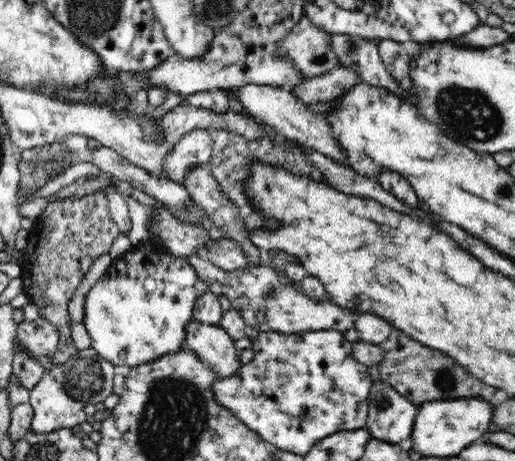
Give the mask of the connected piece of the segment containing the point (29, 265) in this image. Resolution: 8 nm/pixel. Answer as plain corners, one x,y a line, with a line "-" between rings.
102,191
85,193
81,197
56,199
50,196
48,199
47,207
28,231
27,246
19,258
20,278
24,293
38,305
39,314
60,332
55,363
62,364
76,351
69,332
67,302
93,260
101,253
109,253
111,243
120,231

